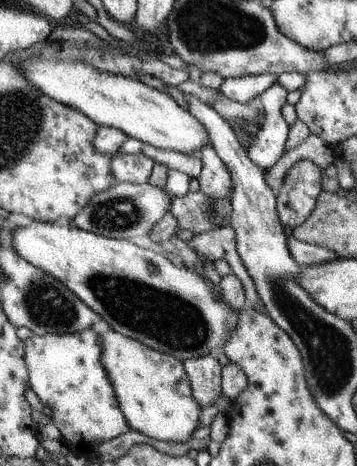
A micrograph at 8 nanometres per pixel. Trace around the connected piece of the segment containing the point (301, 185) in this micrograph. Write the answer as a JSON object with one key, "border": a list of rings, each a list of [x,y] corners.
{"border":[[[301,159],[287,171],[277,195],[279,221],[294,229],[314,211],[322,190],[324,170],[312,160]]]}

